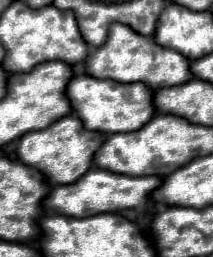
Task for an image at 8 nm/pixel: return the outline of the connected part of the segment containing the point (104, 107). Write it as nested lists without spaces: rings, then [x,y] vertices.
[[[86,74],[74,76],[68,84],[68,98],[84,126],[104,134],[132,132],[146,126],[156,114],[156,110],[152,110],[152,94],[154,90],[140,86],[140,82],[136,82],[136,86],[120,86],[120,82],[100,82],[100,78],[88,78]]]

